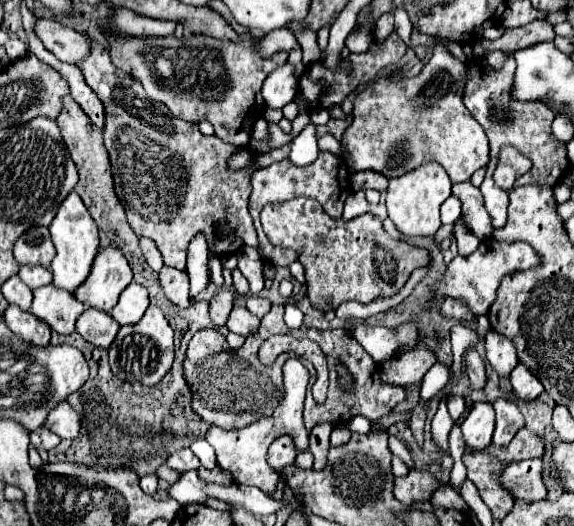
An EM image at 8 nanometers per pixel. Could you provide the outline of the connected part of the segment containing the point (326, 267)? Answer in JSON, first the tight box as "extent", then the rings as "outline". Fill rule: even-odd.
{"extent":[260,197,428,313],"outline":[[[308,197],[266,205],[260,221],[272,245],[300,251],[298,261],[306,269],[308,299],[322,313],[334,311],[344,301],[370,303],[378,295],[392,295],[404,287],[414,269],[428,263],[428,251],[392,239],[376,215],[364,213],[352,221],[336,221],[320,211],[318,201]]]}

